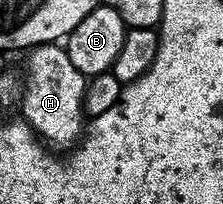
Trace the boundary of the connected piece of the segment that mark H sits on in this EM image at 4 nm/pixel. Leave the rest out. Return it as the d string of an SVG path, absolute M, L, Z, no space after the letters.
M46 42L42 46L32 46L25 58L26 74L21 75L20 107L22 106L23 114L21 117L47 147L73 147L84 133L84 96L87 75L81 74L76 64L68 60L68 52L62 44Z

